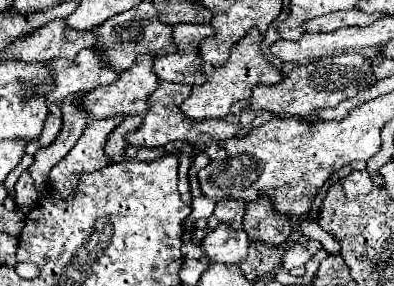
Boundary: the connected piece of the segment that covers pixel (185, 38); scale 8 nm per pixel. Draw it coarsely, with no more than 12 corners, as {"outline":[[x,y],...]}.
{"outline":[[208,25],[172,27],[174,53],[154,59],[164,83],[204,81],[198,41]]}

